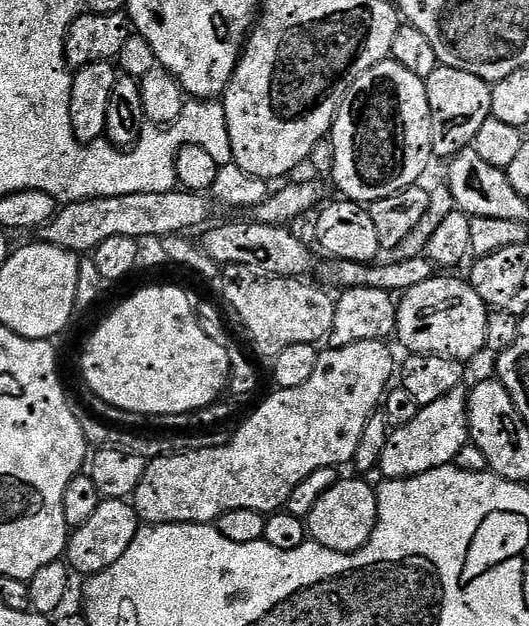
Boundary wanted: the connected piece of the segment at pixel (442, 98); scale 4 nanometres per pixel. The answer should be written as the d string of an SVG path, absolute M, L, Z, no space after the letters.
M439 66L429 76L424 77L427 90L427 102L431 108L431 146L434 157L452 158L466 151L472 145L475 134L479 134L479 126L491 119L491 94L493 89L490 81L479 78L475 74L467 74L463 70Z

